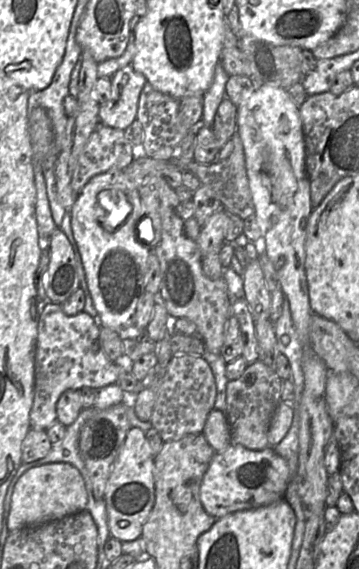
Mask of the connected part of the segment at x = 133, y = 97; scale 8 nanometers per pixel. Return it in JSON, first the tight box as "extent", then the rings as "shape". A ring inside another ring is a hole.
{"extent":[100,65,146,130],"shape":[[[127,65],[111,77],[112,91],[107,102],[100,104],[100,123],[125,130],[137,119],[141,92],[146,78]]]}

